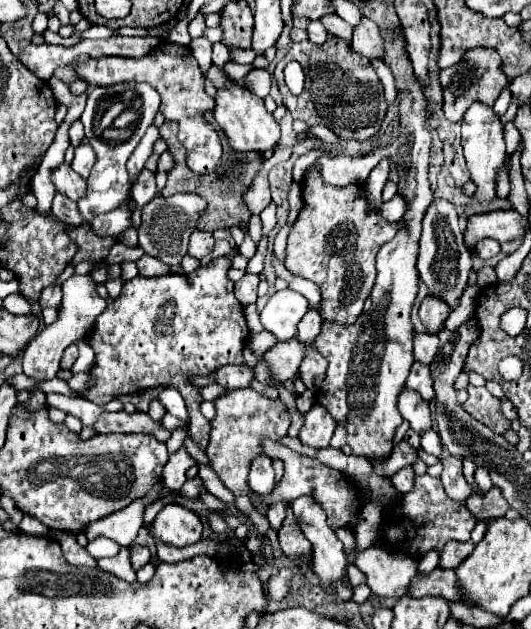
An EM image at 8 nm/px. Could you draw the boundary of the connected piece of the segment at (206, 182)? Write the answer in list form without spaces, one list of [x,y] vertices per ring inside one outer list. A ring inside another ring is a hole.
[[[164,121],[164,125],[160,127],[160,135],[162,139],[168,143],[168,151],[174,155],[176,159],[176,167],[168,173],[168,181],[166,187],[162,189],[162,197],[172,197],[176,193],[198,193],[208,201],[208,207],[204,211],[204,215],[200,217],[198,229],[202,231],[216,231],[216,229],[226,229],[226,227],[240,227],[240,225],[248,225],[252,213],[244,201],[244,193],[250,189],[252,185],[252,177],[262,169],[264,157],[260,151],[250,151],[250,153],[240,153],[240,163],[236,159],[234,153],[226,153],[226,167],[230,167],[230,171],[214,171],[210,175],[198,175],[194,171],[188,169],[186,165],[186,149],[184,145],[178,141],[178,123],[176,121]]]

